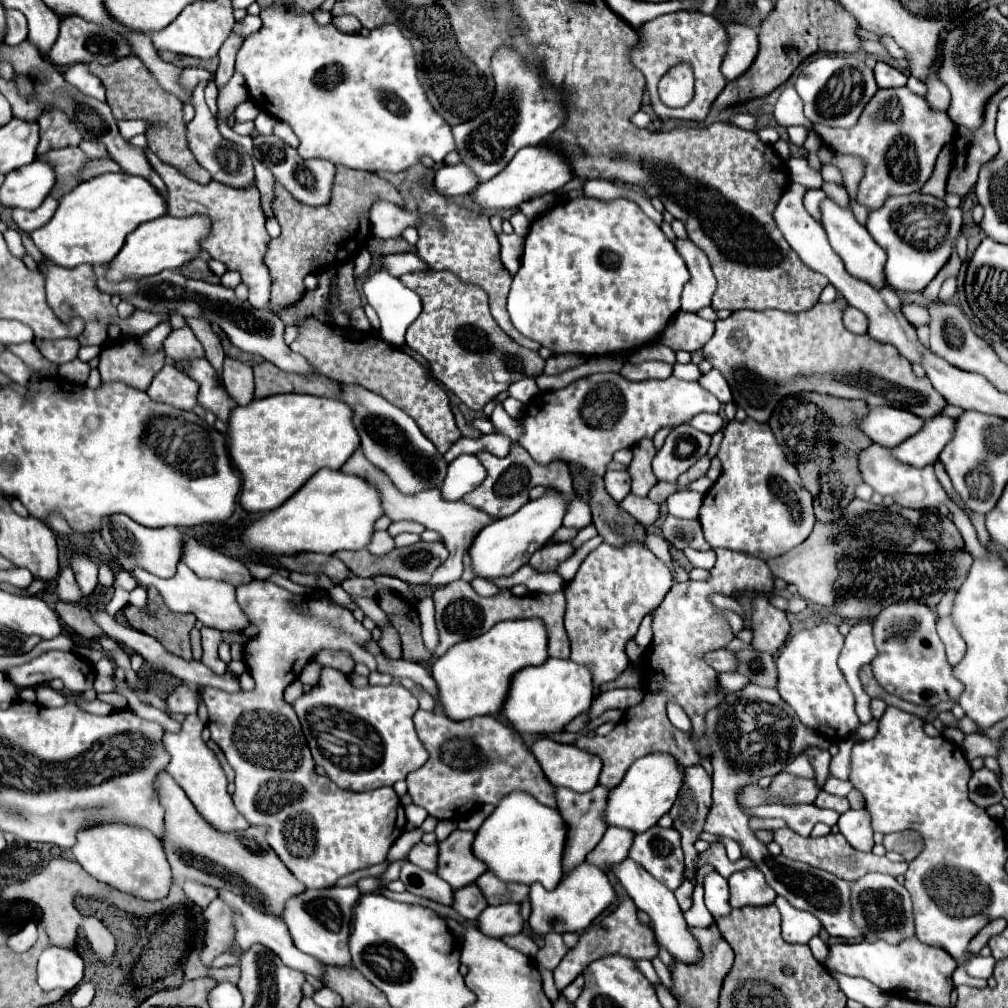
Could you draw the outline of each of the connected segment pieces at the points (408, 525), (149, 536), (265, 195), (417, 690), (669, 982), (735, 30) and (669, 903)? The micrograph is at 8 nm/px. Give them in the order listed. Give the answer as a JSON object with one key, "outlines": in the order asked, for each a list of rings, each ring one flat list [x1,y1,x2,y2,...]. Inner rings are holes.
{"outlines":[[[397,521,397,523,391,523,389,525,389,535,391,537,395,537,395,535,399,535,399,533,423,533,425,531,425,527,421,527,419,523,415,523,415,521]],[[127,515,105,517,103,527,101,527,101,537,107,543,111,555,119,563,119,567,129,573,135,567,141,567,157,577,171,577,171,575,175,575,175,567,181,561,181,553,183,553,183,535,179,533,179,529,175,529,175,527,149,529,149,527,135,523]],[[253,157,253,165,255,165,255,183,257,183,257,189,261,191,261,205,263,205,263,209,269,213,269,215,273,215,273,211,271,211,271,201,273,201,273,175]],[[401,679,401,685,407,687,407,689,417,697,421,709,425,709,425,711,433,711,433,709,435,709,435,699,433,699,423,687,419,687,417,683,413,683,411,679]],[[655,957,653,961,653,967,655,967,655,971,657,971,657,975,659,975,659,979,661,979,661,983,673,993,673,979,671,979,671,971,661,963,661,959,659,957]],[[733,23,727,27,729,49,723,57,723,77,727,81,737,79,747,71,757,55,757,29,745,23]],[[625,859,625,861,621,861,619,865,615,865,615,867,613,867,613,873,619,877,619,881,623,881,625,891,627,891,629,897,635,901,637,909,643,911,643,913,647,913,649,925,651,925,651,929,653,929,653,933,655,933,655,939,657,939,659,947,667,949,667,951,673,955,673,959,677,959,677,961,681,961,681,963,687,963,687,965,701,963,701,957,703,957,703,955,701,955,701,951,699,951,699,943,697,943,697,939,691,935,691,931,689,931,689,927,687,927,687,923,685,923,685,919,683,919,683,911,681,911,681,907,677,905,675,895,673,895,667,887,663,887,657,879,653,879,643,867,639,867,639,865,637,865,635,861,631,861,631,859]]]}

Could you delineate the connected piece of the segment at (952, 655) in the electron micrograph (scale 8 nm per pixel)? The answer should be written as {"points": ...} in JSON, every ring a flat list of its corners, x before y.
{"points":[[947,615,947,617,939,617,937,619,937,633,945,645,945,651,947,651,947,659,951,665,957,665,963,655,965,655,965,641,963,637,959,635,953,619]]}

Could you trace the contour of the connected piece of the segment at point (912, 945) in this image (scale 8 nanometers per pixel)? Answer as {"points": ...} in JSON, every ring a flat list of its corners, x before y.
{"points":[[917,937,907,939,899,945,889,945,885,941,875,943,855,943,855,945,833,945,829,947,829,955,823,961,829,973,843,973,851,977,863,977,883,989,885,993,899,995,903,999,921,1001,937,1007,949,1005,951,985,947,983,947,977,957,969,957,963,947,951,927,947]]}

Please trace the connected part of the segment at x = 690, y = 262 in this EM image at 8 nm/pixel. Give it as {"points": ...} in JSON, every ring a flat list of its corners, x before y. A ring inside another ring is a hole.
{"points":[[677,241,675,243,679,255,685,259,691,279,683,287,681,295,681,309,687,313,697,313,699,309,711,305,711,297,717,287,717,279,709,267,709,259,703,251,693,245,691,241]]}

